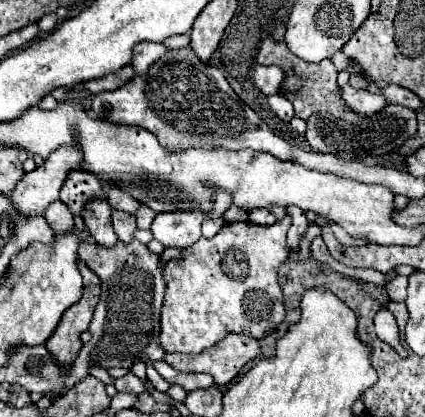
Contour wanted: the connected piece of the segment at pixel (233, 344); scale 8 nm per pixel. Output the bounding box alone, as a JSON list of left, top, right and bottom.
[166,333,260,385]

